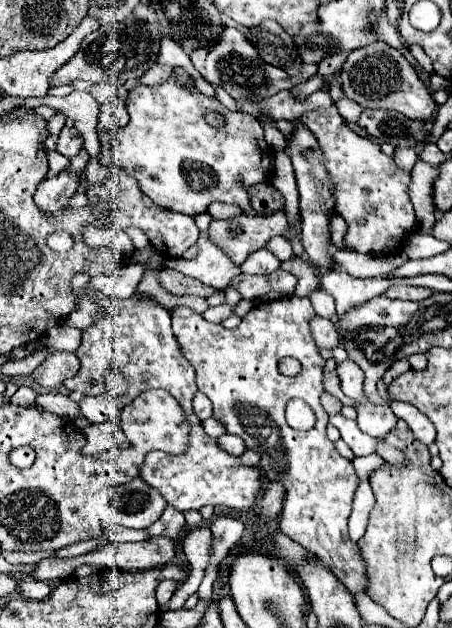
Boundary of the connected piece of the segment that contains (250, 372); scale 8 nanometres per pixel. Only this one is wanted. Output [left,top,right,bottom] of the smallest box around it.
[172,295,366,593]

